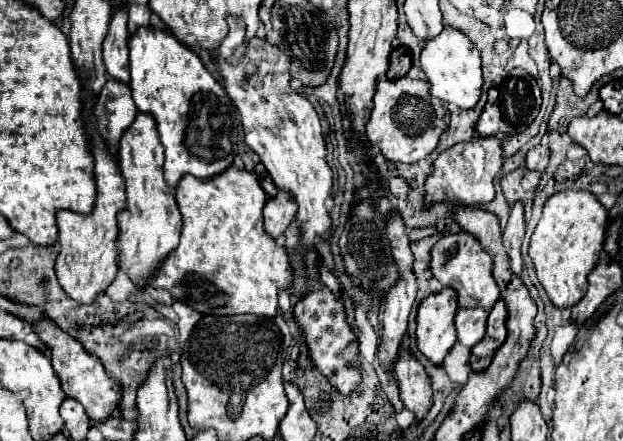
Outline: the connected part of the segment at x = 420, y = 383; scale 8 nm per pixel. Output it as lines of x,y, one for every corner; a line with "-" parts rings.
401,348
393,370
399,382
401,400
405,408
413,410
415,418
421,420
431,408
431,382
423,364
419,364
419,360
411,352

